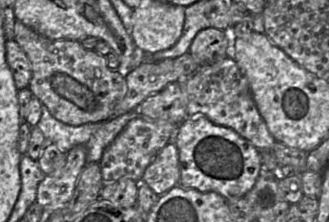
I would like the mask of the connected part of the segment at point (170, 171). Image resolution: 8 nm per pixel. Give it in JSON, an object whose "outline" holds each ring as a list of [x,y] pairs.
{"outline":[[[173,142],[157,154],[140,181],[145,182],[159,196],[180,183],[179,152]]]}

